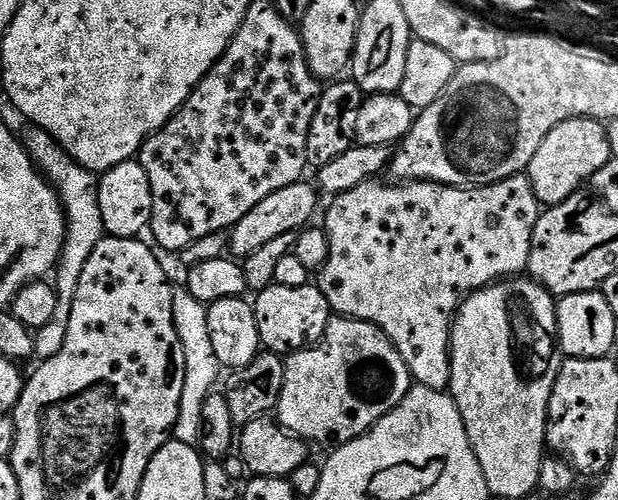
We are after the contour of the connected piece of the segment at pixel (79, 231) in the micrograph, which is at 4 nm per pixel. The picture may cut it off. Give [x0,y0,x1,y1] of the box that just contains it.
[22,125,105,360]

